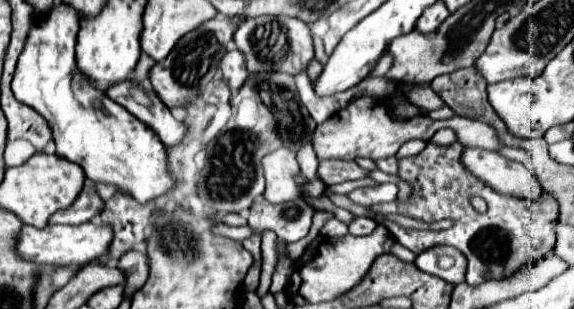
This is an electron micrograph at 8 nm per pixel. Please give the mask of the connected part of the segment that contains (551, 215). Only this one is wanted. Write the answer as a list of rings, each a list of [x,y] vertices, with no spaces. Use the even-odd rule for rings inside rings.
[[[428,143],[422,153],[416,157],[406,157],[398,161],[398,177],[406,181],[412,187],[412,195],[406,201],[394,199],[390,203],[380,203],[370,207],[374,215],[386,217],[390,213],[402,213],[408,217],[422,219],[426,223],[440,221],[440,219],[452,219],[454,225],[444,231],[416,231],[416,229],[404,229],[388,219],[378,221],[384,225],[400,245],[408,247],[412,253],[420,255],[422,251],[434,247],[434,245],[452,245],[460,249],[468,259],[468,273],[466,283],[478,285],[484,283],[484,279],[502,279],[510,277],[522,267],[534,263],[536,259],[546,257],[556,245],[556,231],[554,221],[558,221],[558,201],[544,193],[538,201],[520,199],[512,195],[502,195],[488,187],[482,179],[472,175],[466,165],[462,163],[462,151],[460,143],[454,143],[450,147],[438,147]],[[470,195],[480,195],[488,203],[486,213],[478,213],[470,205]]]

